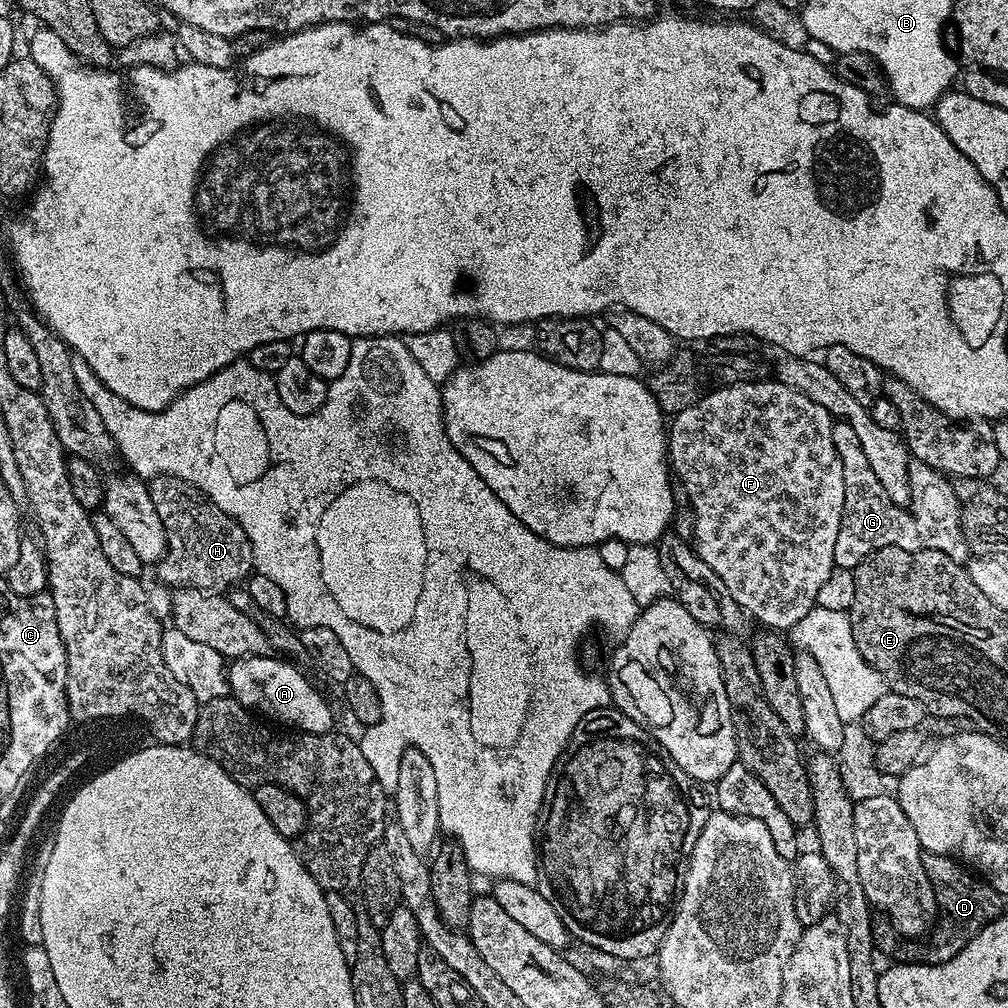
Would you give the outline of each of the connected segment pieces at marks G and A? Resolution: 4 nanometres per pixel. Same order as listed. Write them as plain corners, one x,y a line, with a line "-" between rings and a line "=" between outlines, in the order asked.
836,422
832,425
832,437
842,462
844,479
842,526
838,530
838,542
834,542
836,567
855,570
874,550
886,546
898,546
902,550
938,550
959,564
969,559
956,485
949,477
934,471
921,460
912,460
908,466
912,513
904,512
908,510
893,504
882,490
882,482
874,478
874,470
870,470
870,462
866,462
858,434
854,434
848,424
=
272,654
232,660
226,668
229,693
243,708
277,725
310,734
333,731
332,708
328,705
327,698
292,664
295,663

